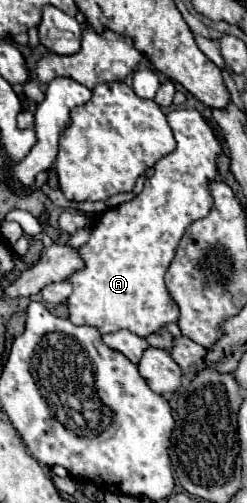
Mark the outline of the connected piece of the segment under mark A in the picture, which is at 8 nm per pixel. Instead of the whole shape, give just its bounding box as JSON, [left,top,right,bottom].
[67,110,221,336]

